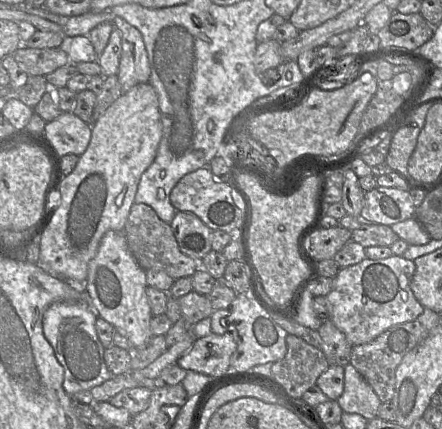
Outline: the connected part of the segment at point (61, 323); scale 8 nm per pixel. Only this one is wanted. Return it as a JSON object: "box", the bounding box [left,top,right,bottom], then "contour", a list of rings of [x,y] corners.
{"box":[43,302,113,395],"contour":[[[56,302],[43,314],[43,334],[63,367],[63,388],[68,395],[101,385],[113,376],[103,358],[105,348],[96,333],[96,318],[97,314],[86,303]]]}

